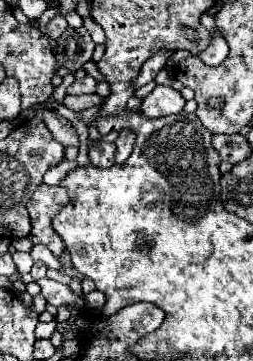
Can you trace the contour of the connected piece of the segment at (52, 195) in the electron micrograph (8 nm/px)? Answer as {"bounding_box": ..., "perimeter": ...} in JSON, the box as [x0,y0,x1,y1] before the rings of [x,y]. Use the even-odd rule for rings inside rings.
{"bounding_box":[26,183,68,257],"perimeter":[[[42,183],[26,203],[32,219],[30,241],[34,245],[46,245],[56,257],[66,249],[62,237],[52,227],[52,219],[62,211],[62,205],[68,205],[66,189],[62,189],[62,185],[48,187],[46,183]]]}

